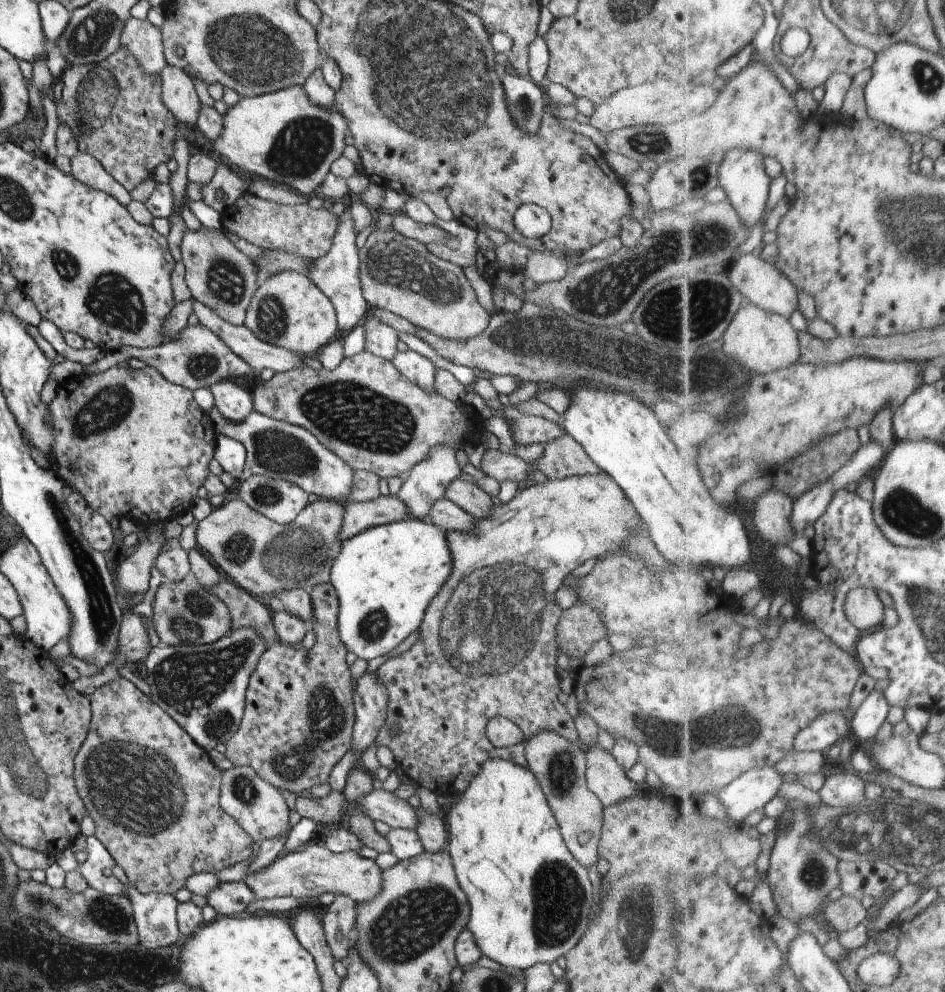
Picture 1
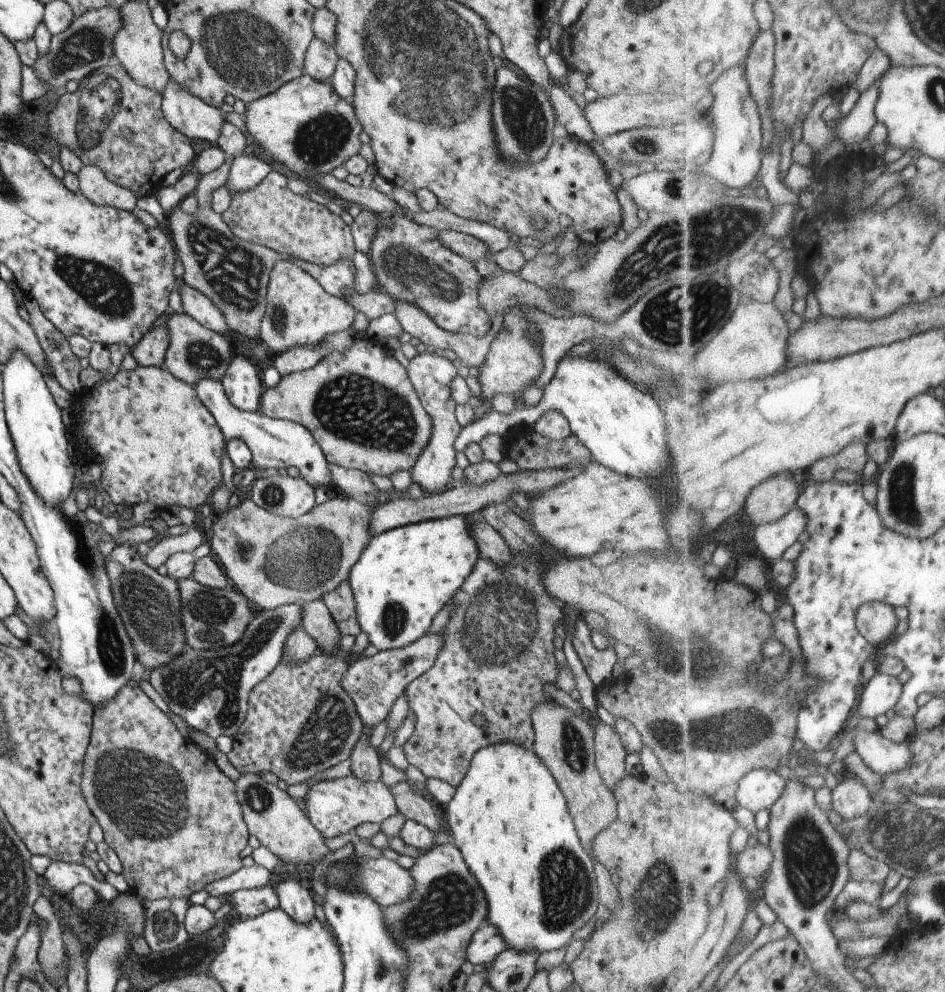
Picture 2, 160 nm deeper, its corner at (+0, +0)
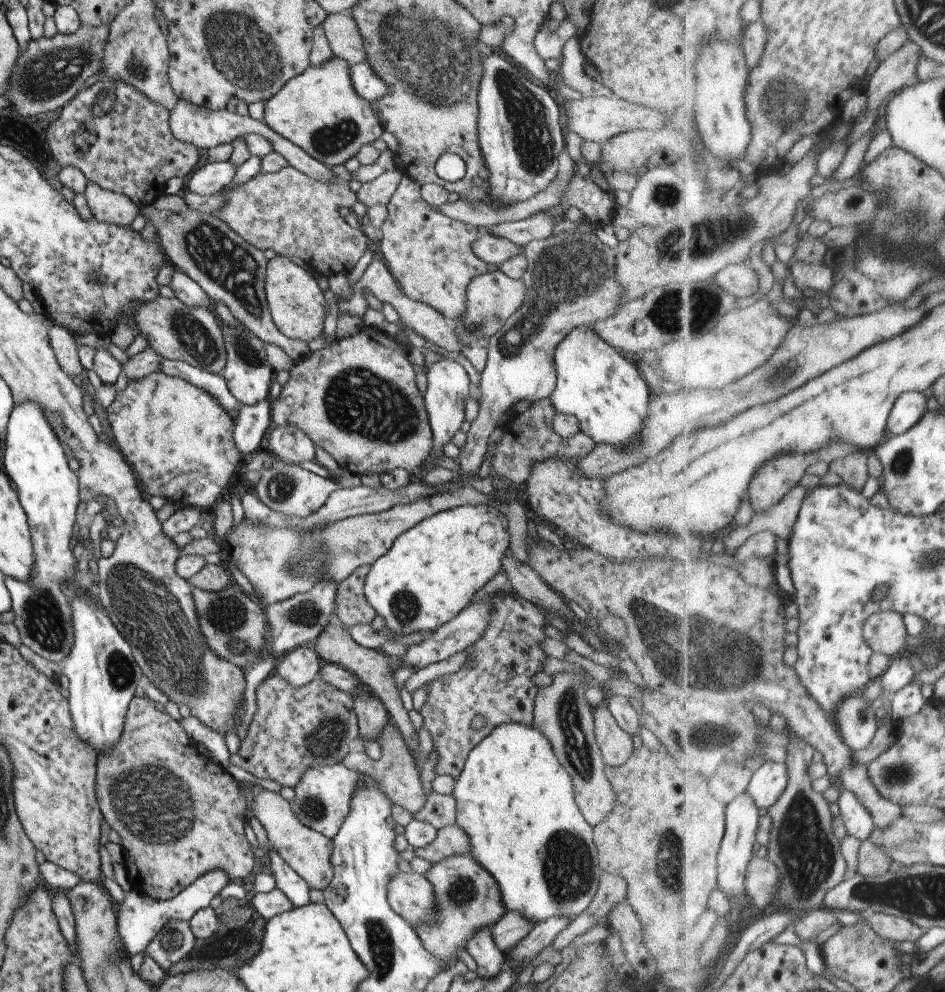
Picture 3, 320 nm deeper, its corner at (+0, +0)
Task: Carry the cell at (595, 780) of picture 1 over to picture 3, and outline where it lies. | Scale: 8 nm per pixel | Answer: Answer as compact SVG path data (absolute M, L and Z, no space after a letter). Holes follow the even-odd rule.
M605 702L591 709L591 721L605 766L616 767L623 764L632 751L631 736L621 730Z

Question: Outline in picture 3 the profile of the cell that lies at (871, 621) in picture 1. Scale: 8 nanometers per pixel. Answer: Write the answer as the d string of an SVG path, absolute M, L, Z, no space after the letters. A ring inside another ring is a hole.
M881 611L871 615L864 626L864 637L874 652L893 658L905 653L907 628L903 622L903 614Z

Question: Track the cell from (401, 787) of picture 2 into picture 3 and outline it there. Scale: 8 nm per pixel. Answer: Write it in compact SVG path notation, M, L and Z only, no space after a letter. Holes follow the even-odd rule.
M389 718L376 734L374 741L379 744L381 752L378 760L367 757L365 753L348 752L343 757L341 764L349 770L372 776L380 784L385 796L393 805L402 806L413 815L423 806L427 796L421 789L418 775L419 766L416 764L413 754L407 748L398 728Z

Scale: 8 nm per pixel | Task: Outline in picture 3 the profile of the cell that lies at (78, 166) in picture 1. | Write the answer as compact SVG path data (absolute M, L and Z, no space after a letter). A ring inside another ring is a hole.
M86 183L83 198L86 200L92 218L101 223L128 227L137 216L139 207L129 197Z

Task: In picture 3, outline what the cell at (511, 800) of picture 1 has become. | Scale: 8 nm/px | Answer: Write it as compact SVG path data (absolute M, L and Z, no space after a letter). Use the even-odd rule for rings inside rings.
M503 723L493 727L491 732L469 751L462 769L454 780L451 794L455 800L455 824L462 828L462 831L468 836L469 855L494 878L500 892L500 899L507 911L521 913L526 916L526 919L533 921L535 926L535 924L555 915L565 915L573 920L589 906L598 887L598 878L603 872L599 868L597 851L592 839L593 827L585 822L575 804L572 778L559 764L557 757L553 754L550 742L537 727L523 723Z

